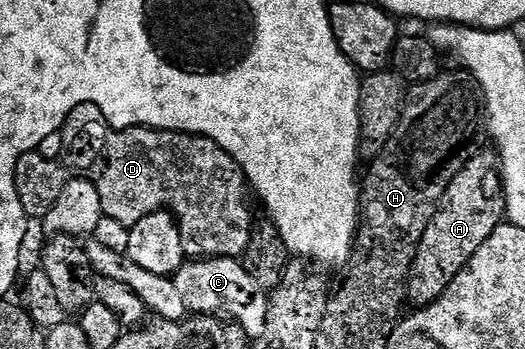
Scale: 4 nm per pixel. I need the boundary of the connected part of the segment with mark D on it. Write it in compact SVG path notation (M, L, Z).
M91 104L74 108L64 121L64 151L72 166L84 166L83 177L98 188L104 216L112 217L126 227L138 224L143 217L160 211L171 211L181 230L182 248L189 259L243 259L252 239L254 221L248 203L250 187L244 169L217 142L197 134L183 134L177 130L152 130L148 126L132 126L129 130L113 130L105 122L102 112Z

